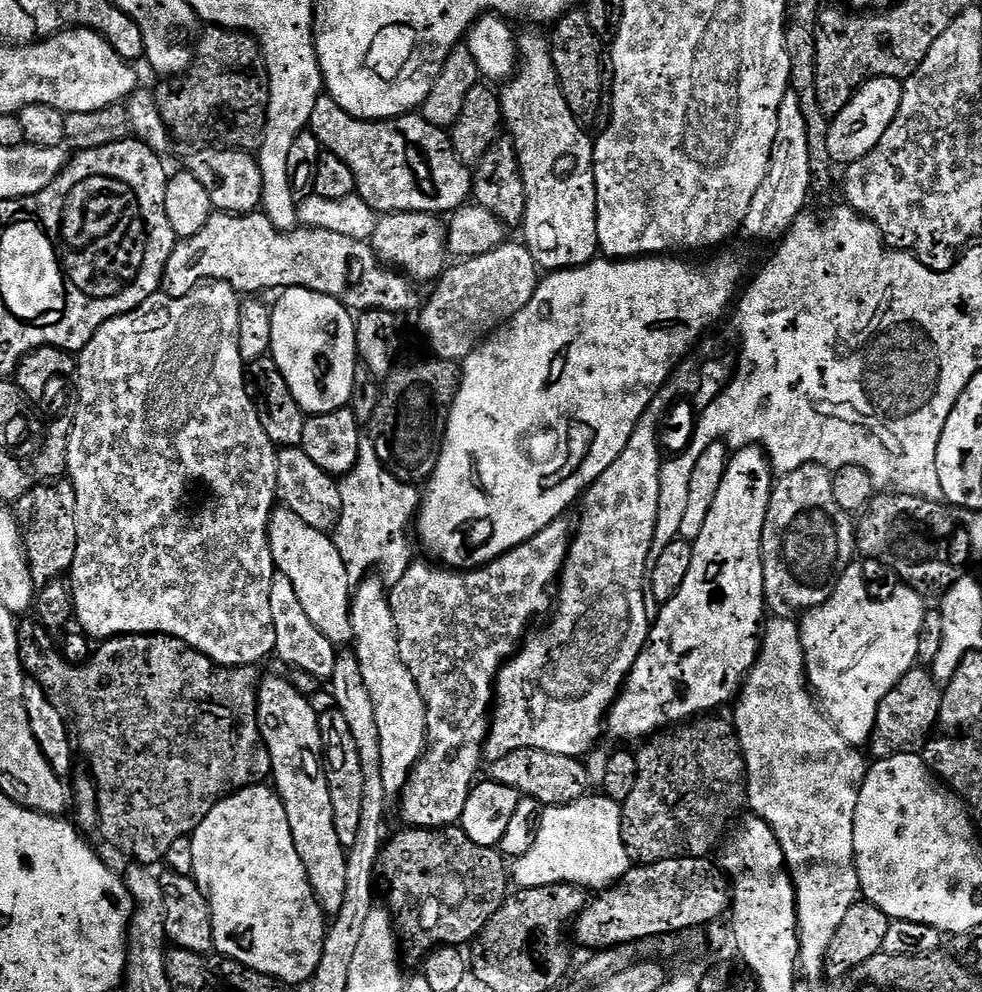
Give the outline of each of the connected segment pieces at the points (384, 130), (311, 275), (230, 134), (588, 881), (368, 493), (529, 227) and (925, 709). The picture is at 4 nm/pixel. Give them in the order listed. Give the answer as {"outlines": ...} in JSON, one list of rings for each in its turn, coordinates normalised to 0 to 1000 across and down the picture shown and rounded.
{"outlines":[[[[327,95],[318,112],[316,132],[331,153],[339,153],[352,165],[363,180],[363,194],[384,216],[396,214],[438,214],[459,216],[481,197],[482,170],[471,165],[458,148],[458,141],[449,130],[434,123],[431,116],[412,115],[398,121],[369,121],[357,117],[344,103]]],[[[262,212],[252,218],[238,218],[234,214],[217,213],[216,218],[202,236],[184,241],[167,263],[165,271],[165,294],[168,299],[187,298],[209,284],[233,286],[242,296],[265,296],[272,290],[311,290],[340,300],[359,317],[377,313],[393,313],[410,317],[427,316],[430,309],[429,291],[410,274],[395,269],[383,259],[378,245],[365,240],[352,240],[352,236],[340,236],[340,232],[302,228],[296,232],[280,230],[268,213]]],[[[212,26],[203,33],[198,44],[196,64],[189,72],[168,80],[167,85],[157,89],[159,110],[167,128],[176,138],[196,147],[215,147],[217,149],[239,149],[246,153],[264,150],[269,140],[269,128],[273,122],[273,72],[269,66],[269,55],[260,36],[234,28]]],[[[597,800],[585,809],[572,814],[559,811],[555,814],[547,827],[545,847],[540,857],[534,863],[526,864],[518,874],[520,888],[529,892],[529,896],[547,895],[548,893],[566,891],[590,891],[591,894],[605,899],[614,898],[630,890],[631,886],[644,874],[640,855],[633,849],[632,825],[634,814],[632,809],[614,800]]],[[[378,443],[367,445],[367,457],[360,471],[345,485],[348,514],[346,524],[340,533],[340,543],[344,558],[348,558],[348,567],[352,571],[355,586],[366,587],[376,580],[378,573],[383,573],[382,580],[390,585],[392,590],[398,591],[413,579],[420,556],[415,553],[414,532],[421,527],[430,503],[430,496],[425,489],[411,488],[401,478],[397,478],[389,470],[385,458],[381,454]]],[[[538,30],[534,37],[530,36],[527,40],[527,68],[524,70],[520,81],[512,86],[513,94],[508,94],[509,112],[511,114],[512,124],[515,126],[516,136],[521,142],[521,148],[525,151],[525,158],[530,164],[530,174],[532,183],[536,188],[536,216],[532,227],[533,245],[537,247],[540,256],[546,262],[551,271],[559,275],[573,274],[576,270],[592,270],[595,266],[600,266],[608,261],[611,245],[609,244],[609,224],[607,223],[607,184],[605,183],[605,141],[601,136],[598,137],[596,126],[585,119],[580,107],[576,107],[576,99],[570,90],[570,84],[566,78],[566,68],[562,61],[562,49],[559,41],[549,36],[549,31]]],[[[941,671],[928,673],[912,689],[910,696],[898,704],[886,747],[892,766],[904,766],[910,760],[920,758],[933,758],[950,741],[957,724],[959,694],[953,691],[952,683],[945,677],[948,676]]]]}

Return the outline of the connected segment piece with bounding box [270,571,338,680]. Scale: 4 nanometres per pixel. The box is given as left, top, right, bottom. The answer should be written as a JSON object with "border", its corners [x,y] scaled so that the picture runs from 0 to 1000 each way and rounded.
{"border":[[[280,576],[277,581],[276,597],[275,597],[275,617],[278,620],[280,631],[280,660],[291,669],[299,671],[298,674],[305,676],[307,678],[319,681],[322,685],[334,685],[337,684],[340,677],[340,671],[342,670],[342,662],[344,660],[343,652],[338,648],[333,641],[328,639],[323,632],[319,630],[319,627],[312,620],[312,615],[308,614],[308,607],[299,599],[298,589],[290,580]]]}

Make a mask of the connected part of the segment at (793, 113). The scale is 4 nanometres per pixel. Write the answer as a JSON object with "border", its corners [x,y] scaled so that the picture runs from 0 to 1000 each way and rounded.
{"border":[[[803,95],[796,99],[796,107],[792,111],[792,135],[788,135],[784,167],[776,188],[772,188],[772,196],[768,196],[768,204],[764,204],[757,237],[762,237],[766,242],[789,243],[797,239],[815,215],[820,213],[823,193],[828,193],[828,190],[821,119],[817,119],[817,107],[813,107],[813,99]]]}

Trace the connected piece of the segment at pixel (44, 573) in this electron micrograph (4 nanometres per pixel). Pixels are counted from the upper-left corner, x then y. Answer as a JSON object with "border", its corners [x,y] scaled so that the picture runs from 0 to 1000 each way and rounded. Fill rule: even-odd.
{"border":[[[38,487],[14,510],[16,528],[20,531],[23,555],[27,561],[27,572],[31,574],[31,585],[37,591],[44,591],[49,589],[50,586],[56,586],[58,583],[64,582],[72,574],[75,565],[75,554],[77,553],[77,517],[75,509],[77,507],[77,499],[73,497],[72,487],[64,487]]]}

